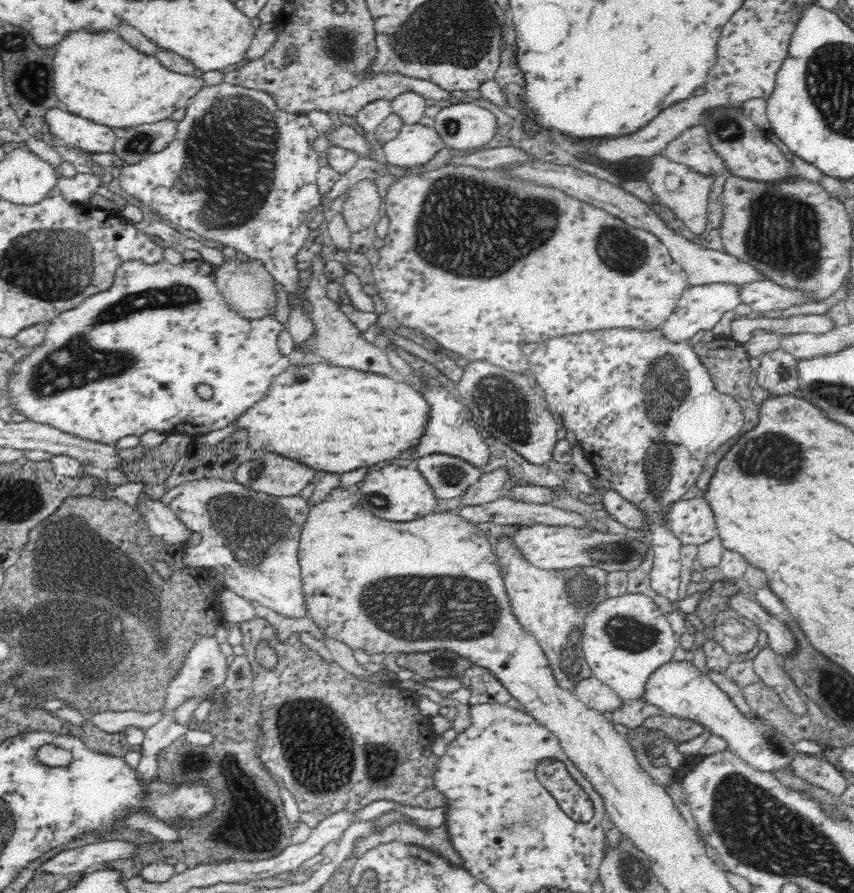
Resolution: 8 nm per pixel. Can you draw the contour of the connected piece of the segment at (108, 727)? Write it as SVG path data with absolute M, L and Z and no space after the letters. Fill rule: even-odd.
M156 709L156 712L102 712L98 716L92 716L92 720L109 733L120 732L128 728L148 729L153 727L163 715L163 709Z

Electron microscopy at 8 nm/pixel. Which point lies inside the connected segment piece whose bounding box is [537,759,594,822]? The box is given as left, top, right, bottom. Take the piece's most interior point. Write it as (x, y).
(552, 774)

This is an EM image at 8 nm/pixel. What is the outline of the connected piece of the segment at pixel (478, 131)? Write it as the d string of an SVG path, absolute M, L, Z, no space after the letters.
M469 100L452 102L434 119L434 129L444 146L458 150L480 149L497 131L496 117Z

